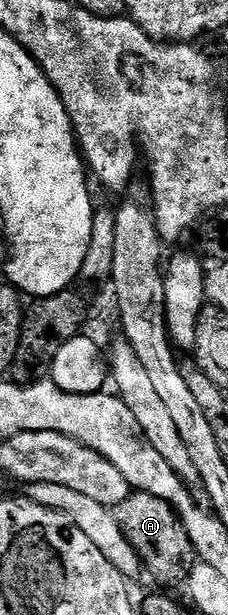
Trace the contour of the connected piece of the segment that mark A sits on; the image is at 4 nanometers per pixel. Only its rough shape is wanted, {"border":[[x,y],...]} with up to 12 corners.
{"border":[[166,500],[114,507],[157,587],[187,583],[196,550]]}

